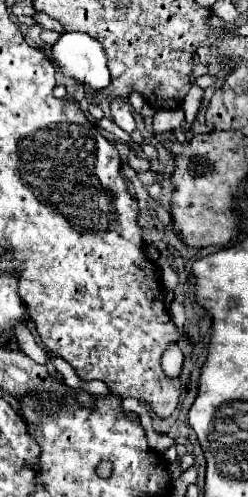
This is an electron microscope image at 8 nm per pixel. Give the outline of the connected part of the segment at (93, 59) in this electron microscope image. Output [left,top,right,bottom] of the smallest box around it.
[53,33,111,91]

